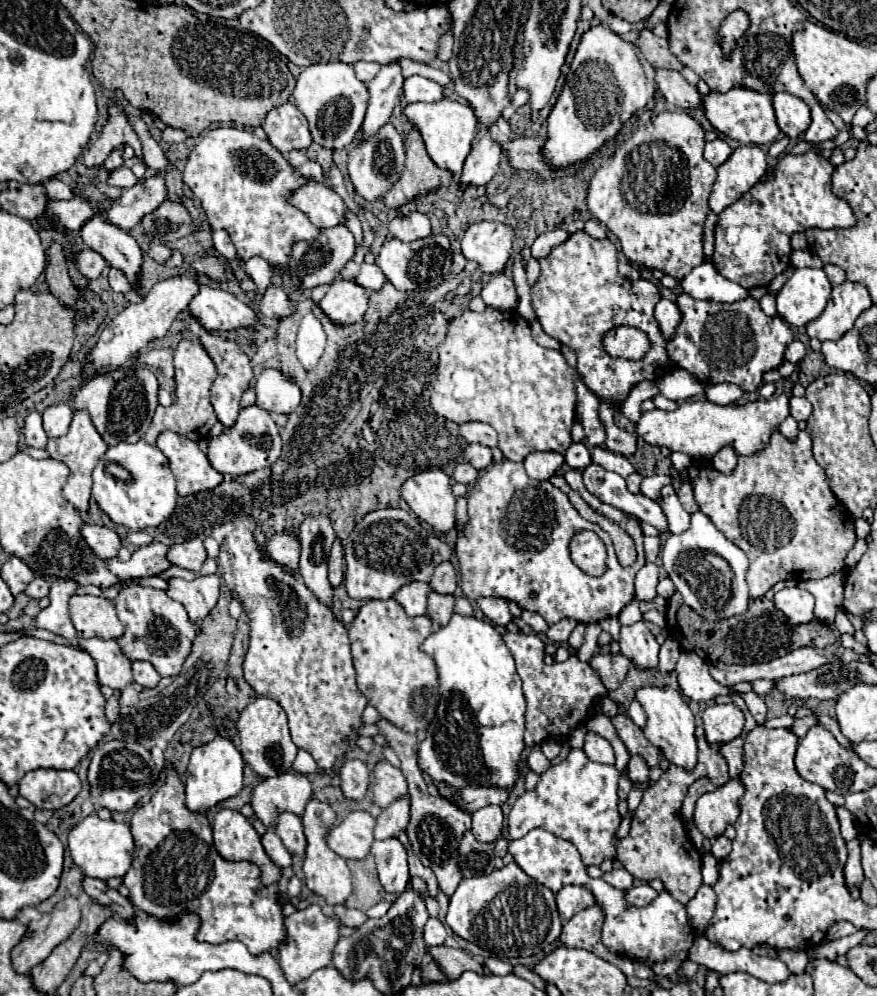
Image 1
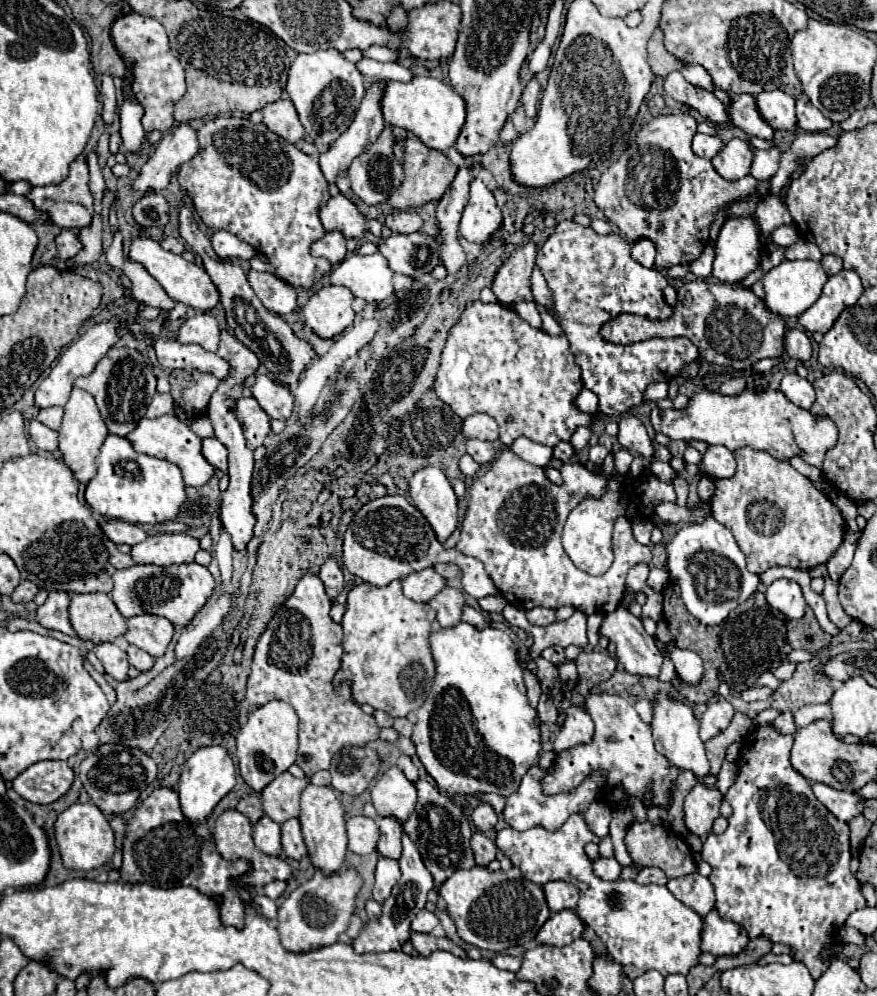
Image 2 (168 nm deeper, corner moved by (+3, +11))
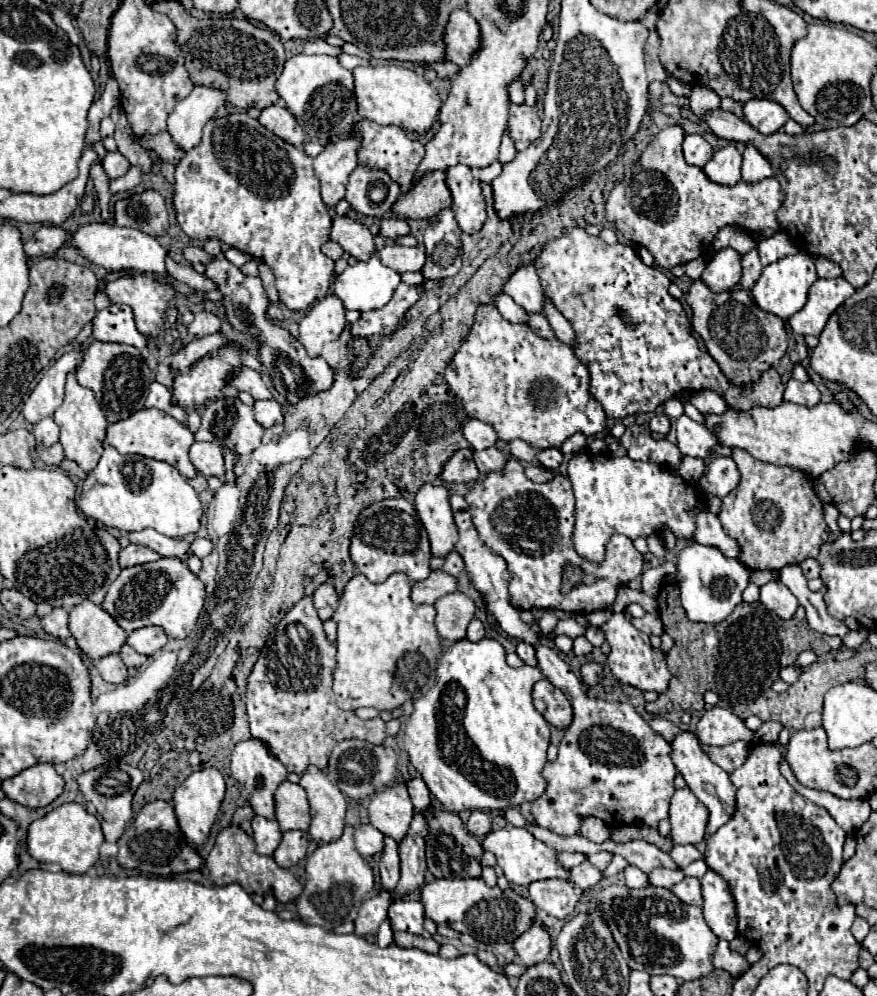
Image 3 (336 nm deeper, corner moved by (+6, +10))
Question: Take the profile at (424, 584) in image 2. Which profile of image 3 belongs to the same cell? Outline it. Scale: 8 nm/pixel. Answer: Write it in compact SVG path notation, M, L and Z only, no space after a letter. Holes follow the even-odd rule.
M432 571L428 579L414 583L412 587L412 601L414 603L436 603L440 597L454 593L458 587L456 577L444 573L444 571Z

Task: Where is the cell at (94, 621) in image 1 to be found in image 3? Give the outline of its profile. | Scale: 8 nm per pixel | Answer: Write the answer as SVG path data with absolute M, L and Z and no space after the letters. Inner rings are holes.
M82 601L80 605L72 607L68 625L78 647L92 661L118 653L128 637L128 633L92 601Z

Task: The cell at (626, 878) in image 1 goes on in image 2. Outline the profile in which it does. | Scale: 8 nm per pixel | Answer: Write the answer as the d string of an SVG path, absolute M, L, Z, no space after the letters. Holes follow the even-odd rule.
M599 858L597 862L593 862L593 870L603 880L617 880L623 866L615 858Z

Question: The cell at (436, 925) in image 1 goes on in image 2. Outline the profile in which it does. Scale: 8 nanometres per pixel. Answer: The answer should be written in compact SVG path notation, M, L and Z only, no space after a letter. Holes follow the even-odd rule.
M421 910L421 912L415 916L415 920L411 922L411 930L413 930L413 932L431 932L437 924L439 924L439 918L437 918L433 912Z

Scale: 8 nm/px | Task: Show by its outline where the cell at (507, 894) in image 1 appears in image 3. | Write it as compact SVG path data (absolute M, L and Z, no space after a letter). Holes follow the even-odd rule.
M434 879L422 887L420 901L424 905L426 919L432 919L436 925L444 923L482 943L512 943L532 925L536 911L532 901L518 895L514 889L508 893L502 893L498 887L488 889L482 879Z

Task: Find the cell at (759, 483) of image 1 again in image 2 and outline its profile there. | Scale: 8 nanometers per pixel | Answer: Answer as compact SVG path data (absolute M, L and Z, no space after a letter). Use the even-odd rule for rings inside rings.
M745 446L735 450L735 458L737 458L735 476L713 478L715 492L709 504L713 518L733 532L739 548L745 552L747 570L753 574L763 574L773 566L811 570L825 564L837 552L837 548L843 544L845 538L845 518L841 516L839 508L819 488L815 488L809 478L805 478L785 460L775 460L769 452Z

